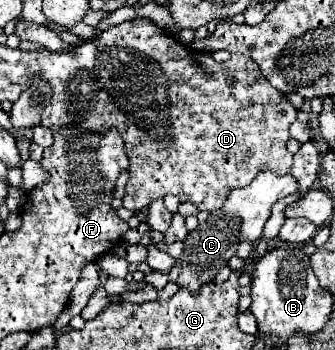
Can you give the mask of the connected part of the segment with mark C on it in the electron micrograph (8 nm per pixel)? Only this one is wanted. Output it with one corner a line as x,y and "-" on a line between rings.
262,171
258,173
258,177
240,189
234,189
230,193
230,197
226,199
226,205
216,211
210,213
208,219
204,223
200,223
194,231
188,233
188,237
184,239
184,251
180,257
180,277
178,277
178,287
180,289
192,289
194,293
200,289
200,285
208,285
214,281
216,273
228,265
230,257
236,255
236,247
240,241
258,241
264,225
270,217
272,205
290,195
296,193
298,183
292,175
286,177
278,177
270,171

